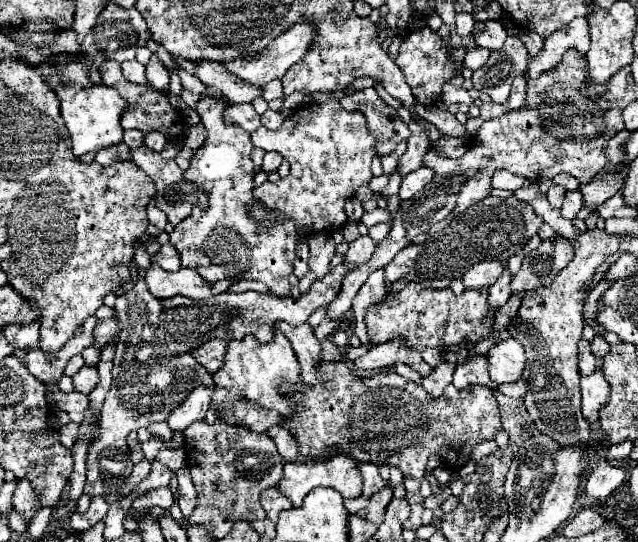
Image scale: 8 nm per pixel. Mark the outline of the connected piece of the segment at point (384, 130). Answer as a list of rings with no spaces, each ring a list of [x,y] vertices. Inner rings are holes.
[[[366,88],[360,92],[354,92],[350,96],[344,96],[340,104],[346,110],[358,110],[366,116],[368,128],[372,136],[376,136],[376,156],[384,156],[394,152],[396,144],[406,140],[410,136],[408,126],[398,118],[396,110],[388,106],[374,88]]]

